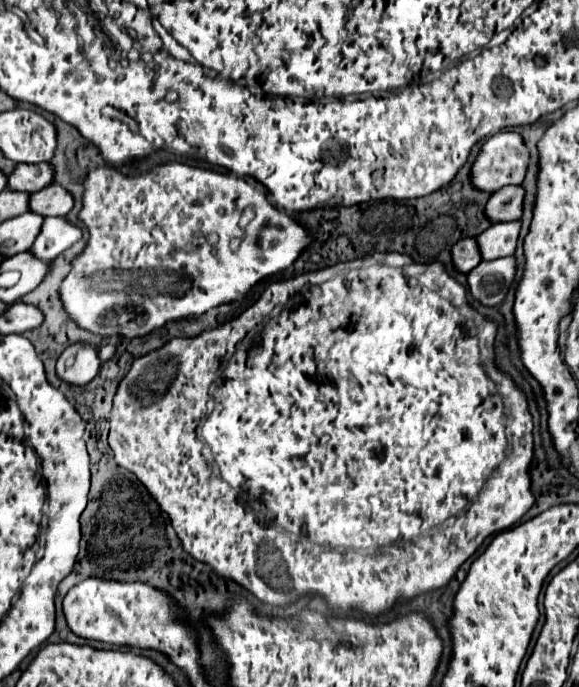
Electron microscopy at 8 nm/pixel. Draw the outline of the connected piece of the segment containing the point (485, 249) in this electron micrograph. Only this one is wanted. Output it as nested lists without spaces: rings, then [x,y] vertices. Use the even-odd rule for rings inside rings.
[[[519,221],[511,223],[495,223],[483,233],[475,237],[481,259],[483,261],[493,261],[499,257],[509,257],[515,253],[517,247],[517,237],[519,237]]]

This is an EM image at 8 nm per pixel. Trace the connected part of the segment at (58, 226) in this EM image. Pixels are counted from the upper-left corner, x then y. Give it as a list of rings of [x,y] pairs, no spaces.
[[[47,217],[43,221],[39,237],[35,239],[35,245],[31,245],[29,251],[35,253],[35,257],[39,257],[41,261],[51,261],[79,239],[81,239],[79,227],[67,223],[63,217]]]

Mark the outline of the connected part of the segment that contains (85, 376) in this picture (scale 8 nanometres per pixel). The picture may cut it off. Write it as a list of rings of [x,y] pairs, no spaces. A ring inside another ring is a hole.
[[[71,345],[61,353],[57,365],[59,365],[57,377],[61,381],[83,387],[89,381],[93,381],[93,377],[99,373],[101,361],[97,357],[95,347],[83,349],[83,345]]]

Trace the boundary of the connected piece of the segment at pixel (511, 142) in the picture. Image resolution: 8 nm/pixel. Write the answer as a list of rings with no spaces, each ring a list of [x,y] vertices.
[[[497,133],[485,141],[471,165],[471,183],[485,193],[495,193],[505,185],[521,185],[527,157],[519,133]]]

